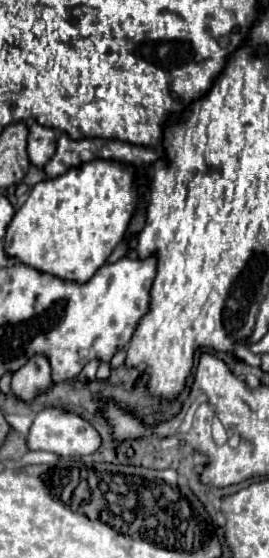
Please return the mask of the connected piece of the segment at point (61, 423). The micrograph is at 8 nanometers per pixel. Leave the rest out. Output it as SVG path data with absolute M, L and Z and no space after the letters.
M57 408L41 410L27 434L29 450L47 450L61 456L93 454L99 444L101 438L89 422Z

